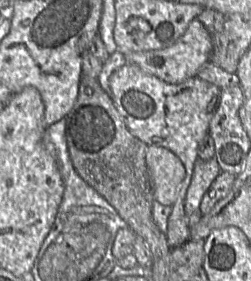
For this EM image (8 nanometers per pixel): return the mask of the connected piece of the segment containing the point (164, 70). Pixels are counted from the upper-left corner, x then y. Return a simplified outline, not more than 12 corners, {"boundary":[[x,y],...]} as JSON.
{"boundary":[[194,19],[170,47],[125,53],[169,84],[196,76],[213,44]]}

